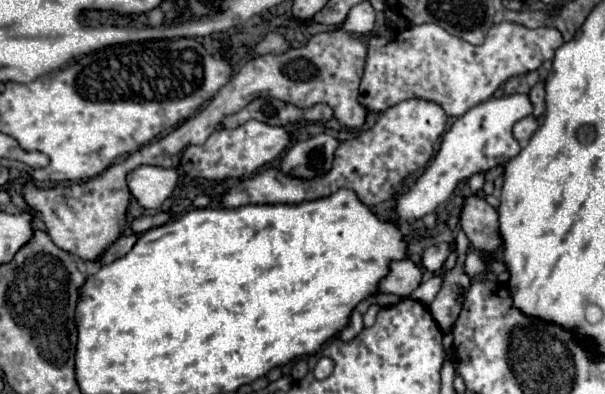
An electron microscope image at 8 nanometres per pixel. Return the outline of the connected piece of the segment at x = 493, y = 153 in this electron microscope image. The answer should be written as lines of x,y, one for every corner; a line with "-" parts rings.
512,94
504,98
490,98
470,108
464,116
456,118
452,128
444,134
442,146
432,164
426,168
426,172
418,178
414,186
410,186
396,198
394,210
384,220
394,222
396,226
400,226
402,222
416,222
422,216
434,212
442,202
446,202
462,180
470,178
472,174
484,174
494,166
506,164
520,152
520,144
512,136
512,126
530,114
532,102
528,94

